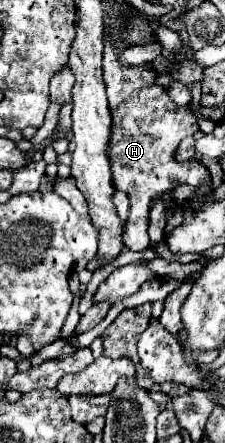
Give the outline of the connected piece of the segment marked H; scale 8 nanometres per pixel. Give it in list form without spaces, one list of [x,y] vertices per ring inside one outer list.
[[[105,43],[103,55],[103,77],[109,95],[109,107],[113,111],[111,125],[111,141],[109,141],[109,157],[113,171],[113,185],[119,191],[129,195],[129,217],[125,225],[125,245],[131,251],[145,251],[149,243],[147,235],[147,217],[149,217],[149,201],[153,195],[159,195],[173,185],[197,185],[199,171],[195,161],[175,161],[175,151],[185,137],[197,133],[197,117],[187,109],[179,107],[167,95],[167,89],[155,85],[157,73],[149,69],[149,65],[139,67],[121,67],[117,59],[119,47],[113,43]]]

